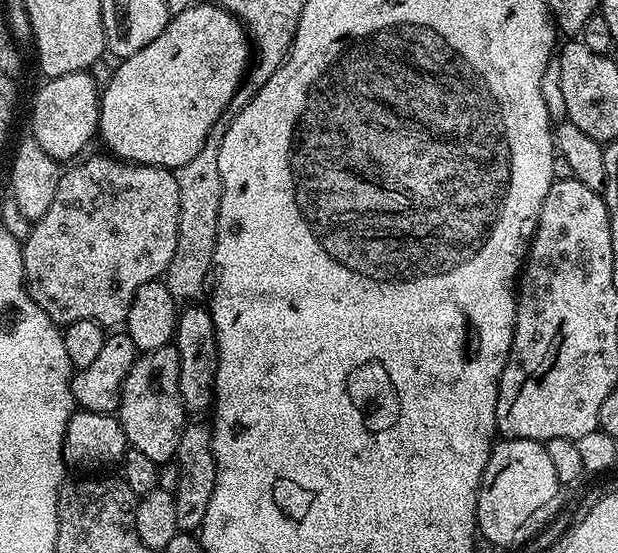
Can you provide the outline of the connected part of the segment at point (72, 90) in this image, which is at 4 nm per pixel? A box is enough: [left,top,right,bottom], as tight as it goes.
[32,71,101,162]

